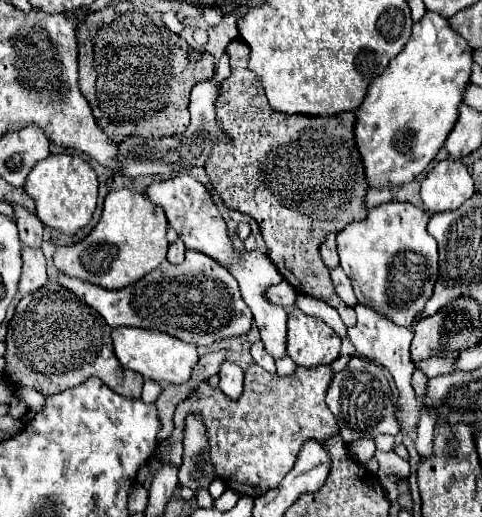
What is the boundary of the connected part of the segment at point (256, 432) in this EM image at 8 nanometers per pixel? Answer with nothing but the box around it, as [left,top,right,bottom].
[157,364,339,498]

